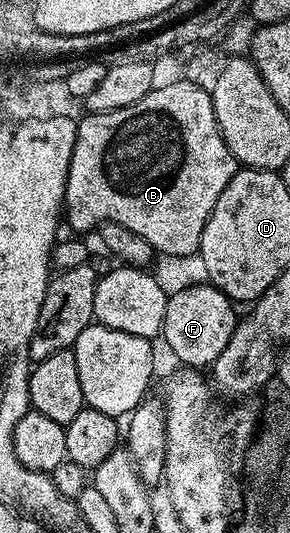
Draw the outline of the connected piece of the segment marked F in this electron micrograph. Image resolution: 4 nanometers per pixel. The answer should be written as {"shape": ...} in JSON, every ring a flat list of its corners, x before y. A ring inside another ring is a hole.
{"shape":[[206,282,196,284,179,294,169,297,167,314,163,314,161,336,173,356,189,370,205,370,213,365,215,358,223,354,223,346,231,342,231,334,239,319,234,301,223,295,218,288]]}

